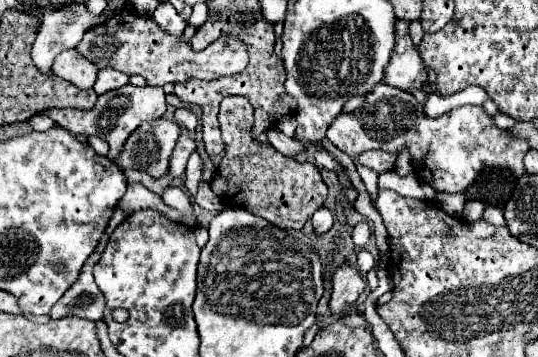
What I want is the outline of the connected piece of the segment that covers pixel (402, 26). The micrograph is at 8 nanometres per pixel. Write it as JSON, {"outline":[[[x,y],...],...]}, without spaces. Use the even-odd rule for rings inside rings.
{"outline":[[[398,19],[396,21],[396,47],[392,51],[392,59],[388,63],[388,71],[384,77],[384,83],[398,87],[402,91],[422,89],[428,75],[420,63],[416,45],[410,39],[408,33],[408,21]]]}

